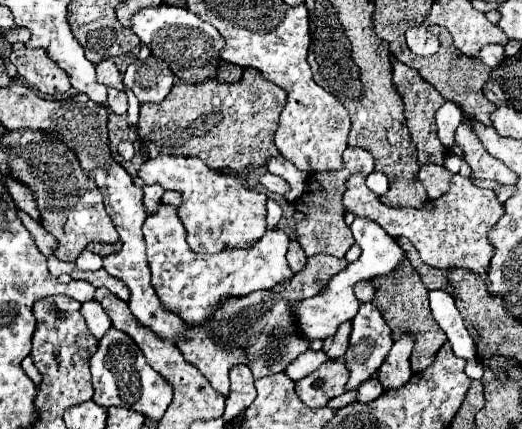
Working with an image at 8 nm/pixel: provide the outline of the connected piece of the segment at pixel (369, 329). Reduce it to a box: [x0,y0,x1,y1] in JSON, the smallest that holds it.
[345,303,393,391]

